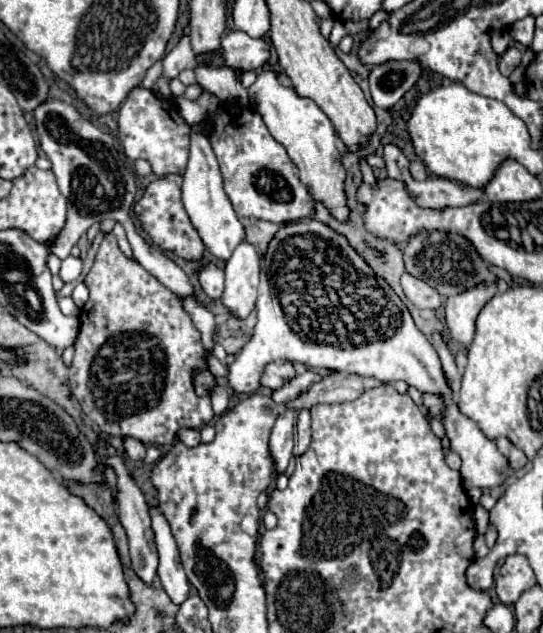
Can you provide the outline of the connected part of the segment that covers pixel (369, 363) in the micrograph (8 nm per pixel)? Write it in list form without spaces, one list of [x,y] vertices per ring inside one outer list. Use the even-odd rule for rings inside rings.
[[[308,221],[290,223],[274,235],[260,267],[256,301],[258,323],[252,339],[228,367],[228,381],[236,393],[256,391],[264,365],[272,361],[326,367],[332,371],[374,377],[384,383],[406,381],[420,393],[444,399],[442,425],[452,451],[462,457],[460,473],[466,489],[496,489],[508,479],[506,457],[500,455],[496,443],[488,439],[472,419],[464,417],[452,399],[434,345],[416,329],[410,311],[390,285],[374,275],[342,235],[318,221],[316,229],[314,223]],[[314,239],[316,249],[310,249]]]

